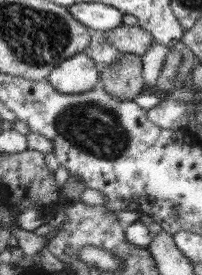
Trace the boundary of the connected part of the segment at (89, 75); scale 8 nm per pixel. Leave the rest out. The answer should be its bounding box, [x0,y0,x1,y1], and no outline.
[48,53,101,94]

